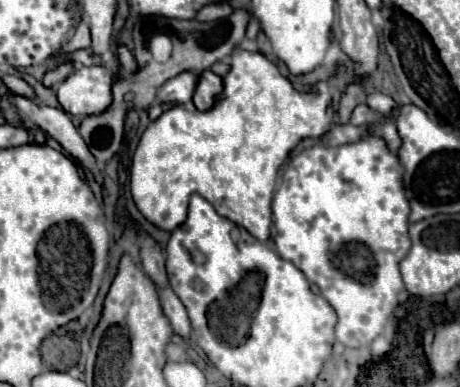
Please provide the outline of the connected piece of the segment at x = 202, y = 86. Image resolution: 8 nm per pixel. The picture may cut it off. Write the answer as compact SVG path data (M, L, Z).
M203 71L199 75L199 81L195 85L195 93L193 93L193 105L199 109L199 111L205 111L209 109L215 99L219 97L223 89L223 81L219 75L211 73L211 71Z

